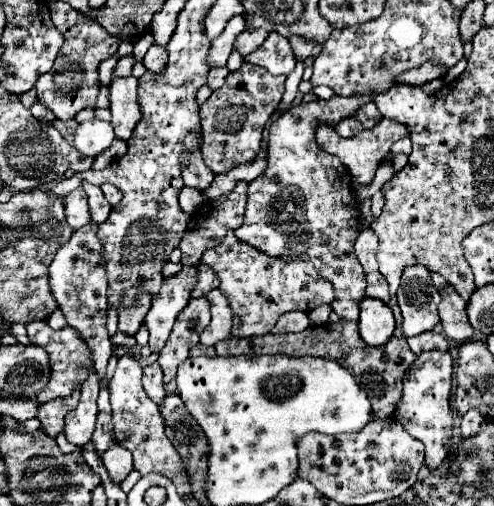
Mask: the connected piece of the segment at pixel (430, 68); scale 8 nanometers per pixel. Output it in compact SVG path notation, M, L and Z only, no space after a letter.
M423 64L421 68L403 72L403 76L397 78L397 84L409 84L409 86L423 86L431 80L443 78L447 74L447 68L441 68L441 64Z

